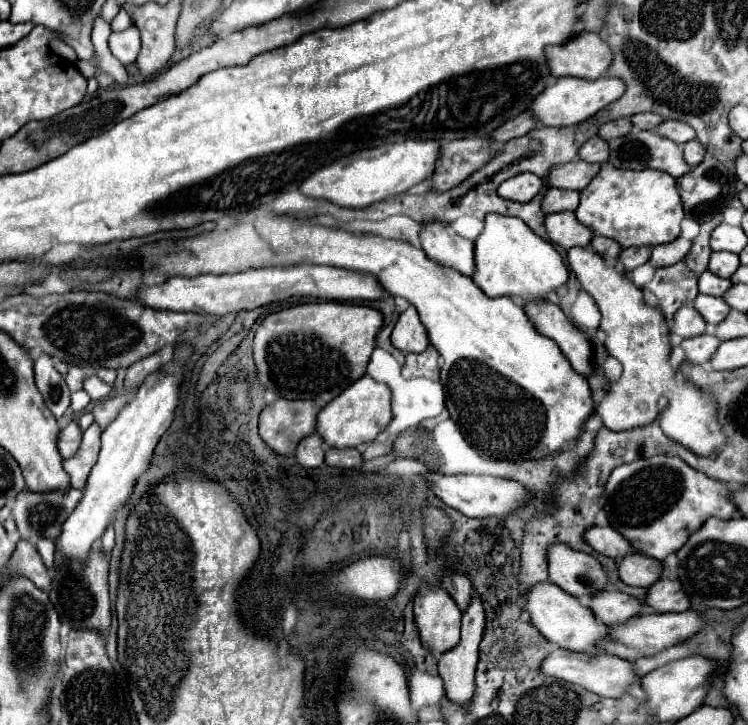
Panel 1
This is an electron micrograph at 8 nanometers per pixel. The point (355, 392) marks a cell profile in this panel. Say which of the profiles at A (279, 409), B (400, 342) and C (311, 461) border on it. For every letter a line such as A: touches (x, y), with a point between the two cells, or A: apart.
A: touches (316, 418)
B: apart
C: touches (321, 438)

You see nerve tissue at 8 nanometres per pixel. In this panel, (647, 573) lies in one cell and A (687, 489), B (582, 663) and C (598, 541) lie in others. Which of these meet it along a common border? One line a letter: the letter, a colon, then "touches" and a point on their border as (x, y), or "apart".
A: touches (649, 556)
B: apart
C: touches (625, 555)

